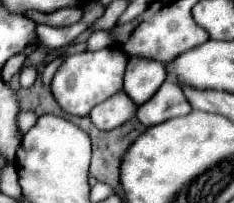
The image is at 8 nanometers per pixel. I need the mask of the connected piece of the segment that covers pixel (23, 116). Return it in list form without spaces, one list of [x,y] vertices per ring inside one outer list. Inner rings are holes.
[[[21,111],[17,117],[17,125],[19,125],[21,133],[27,133],[35,125],[35,121],[37,121],[37,115],[33,111]]]

